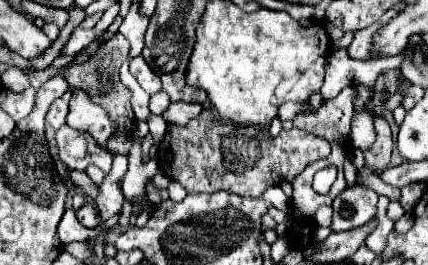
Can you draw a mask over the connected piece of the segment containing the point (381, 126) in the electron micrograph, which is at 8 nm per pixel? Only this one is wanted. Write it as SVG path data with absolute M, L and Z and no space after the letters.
M375 117L375 133L377 133L375 143L363 155L365 155L365 167L371 169L373 173L381 173L389 167L389 159L393 151L391 129L383 117Z

